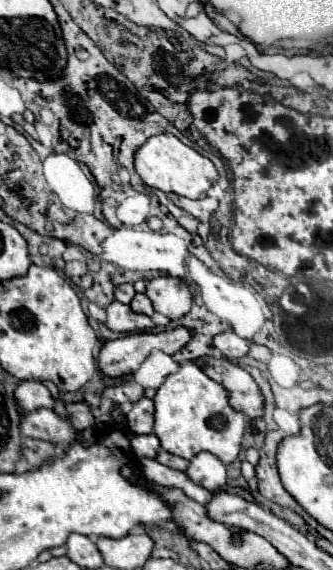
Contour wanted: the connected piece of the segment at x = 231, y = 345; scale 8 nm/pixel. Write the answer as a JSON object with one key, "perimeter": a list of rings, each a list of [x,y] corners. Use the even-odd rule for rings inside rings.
{"perimeter":[[[224,331],[220,335],[214,337],[214,347],[228,359],[236,359],[236,357],[244,357],[248,355],[250,349],[250,341],[240,339],[236,333],[232,331]]]}

